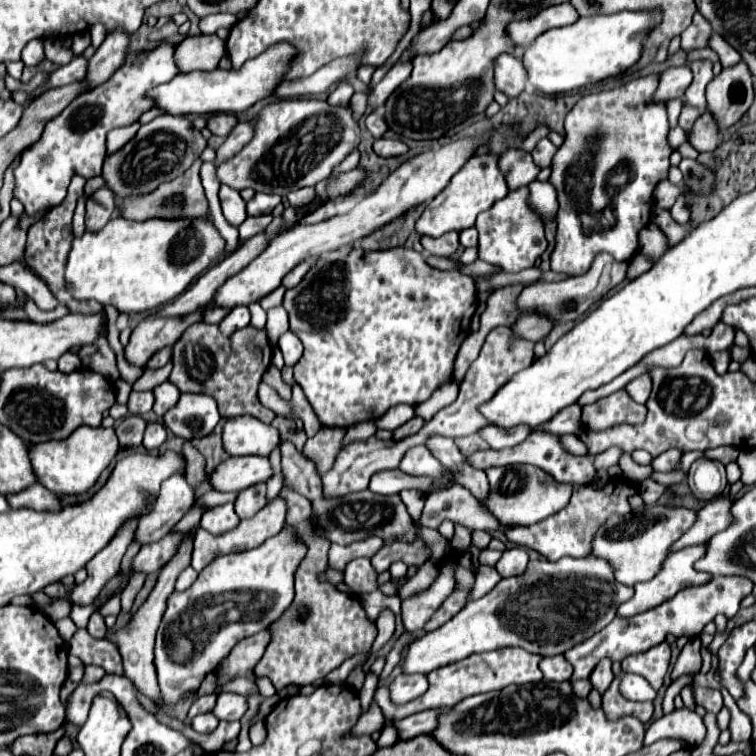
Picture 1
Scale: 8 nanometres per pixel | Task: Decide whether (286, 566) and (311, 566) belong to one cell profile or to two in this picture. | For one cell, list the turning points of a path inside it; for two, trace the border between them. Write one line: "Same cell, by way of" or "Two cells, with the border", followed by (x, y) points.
Two cells, with the border (268, 629), (269, 624), (275, 623), (294, 602), (295, 574), (307, 553), (306, 542), (297, 534), (297, 530), (291, 524), (285, 524)

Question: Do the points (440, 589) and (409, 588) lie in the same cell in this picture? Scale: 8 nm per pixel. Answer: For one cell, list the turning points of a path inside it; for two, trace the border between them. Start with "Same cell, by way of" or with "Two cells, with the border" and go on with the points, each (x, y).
Two cells, with the border (403, 600), (406, 597), (420, 593), (420, 591), (424, 591), (424, 589), (428, 589), (440, 570)

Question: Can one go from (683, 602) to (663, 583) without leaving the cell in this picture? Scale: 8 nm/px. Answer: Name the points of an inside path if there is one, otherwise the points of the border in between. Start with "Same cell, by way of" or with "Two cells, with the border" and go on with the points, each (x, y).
Two cells, with the border (617, 614), (628, 618), (645, 613), (657, 607), (660, 603), (665, 603), (668, 599), (672, 599), (682, 589), (709, 583), (713, 576)

